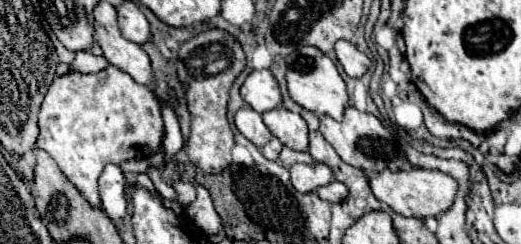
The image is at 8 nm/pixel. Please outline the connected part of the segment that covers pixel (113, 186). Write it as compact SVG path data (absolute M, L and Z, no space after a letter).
M106 164L100 174L98 184L100 184L100 200L102 200L106 214L114 222L122 220L126 214L126 198L124 196L128 190L122 170L116 164Z

